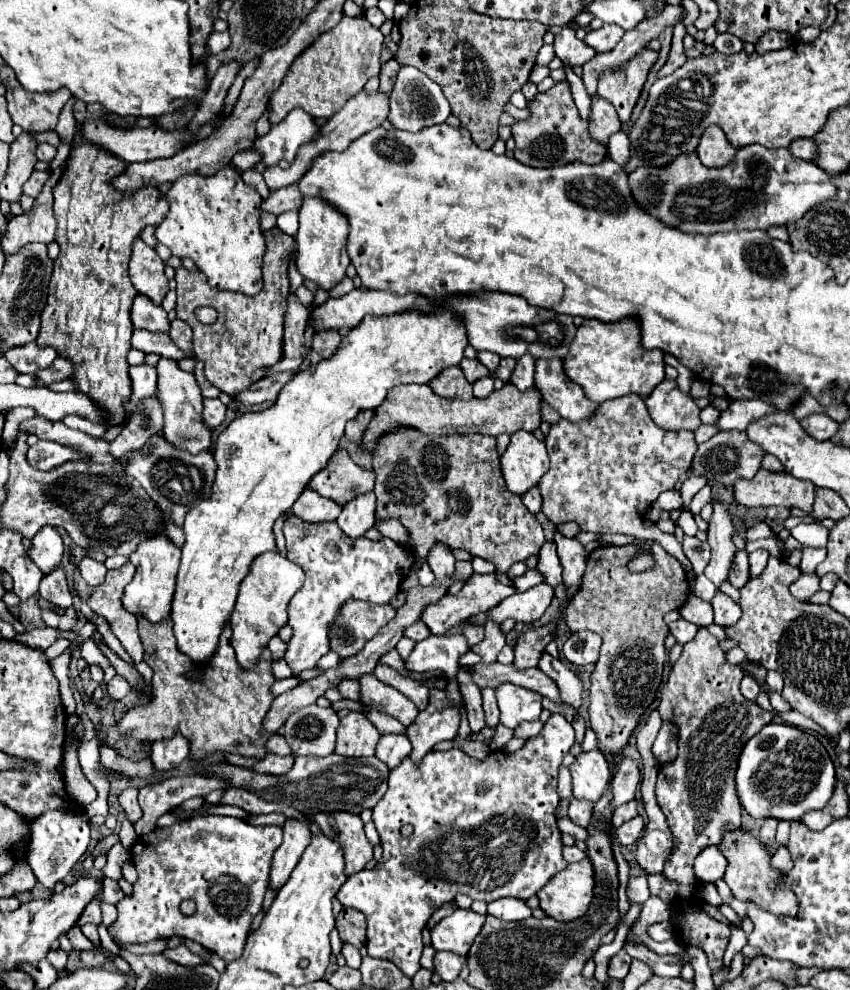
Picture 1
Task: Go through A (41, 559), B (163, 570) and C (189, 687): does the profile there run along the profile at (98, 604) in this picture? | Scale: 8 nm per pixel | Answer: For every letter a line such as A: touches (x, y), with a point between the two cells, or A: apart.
A: apart
B: touches (125, 588)
C: touches (140, 638)

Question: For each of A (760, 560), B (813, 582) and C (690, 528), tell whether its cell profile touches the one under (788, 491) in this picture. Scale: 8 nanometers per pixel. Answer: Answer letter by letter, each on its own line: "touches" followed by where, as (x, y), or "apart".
A: apart
B: apart
C: apart

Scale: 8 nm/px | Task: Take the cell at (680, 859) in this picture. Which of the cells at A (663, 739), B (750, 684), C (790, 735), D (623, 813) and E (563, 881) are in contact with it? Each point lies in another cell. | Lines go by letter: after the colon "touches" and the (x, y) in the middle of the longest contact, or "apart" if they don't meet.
A: touches (676, 743)
B: touches (741, 692)
C: touches (738, 761)
D: apart
E: apart

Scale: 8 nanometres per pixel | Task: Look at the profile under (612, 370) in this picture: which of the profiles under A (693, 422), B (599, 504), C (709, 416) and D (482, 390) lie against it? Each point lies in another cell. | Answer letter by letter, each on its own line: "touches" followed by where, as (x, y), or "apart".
A: touches (655, 388)
B: touches (624, 395)
C: apart
D: apart

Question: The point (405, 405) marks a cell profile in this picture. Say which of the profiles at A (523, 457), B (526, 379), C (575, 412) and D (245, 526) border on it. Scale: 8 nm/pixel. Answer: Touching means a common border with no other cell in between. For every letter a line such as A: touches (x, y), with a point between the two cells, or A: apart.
A: touches (523, 429)
B: touches (519, 388)
C: touches (541, 393)
D: touches (398, 385)

